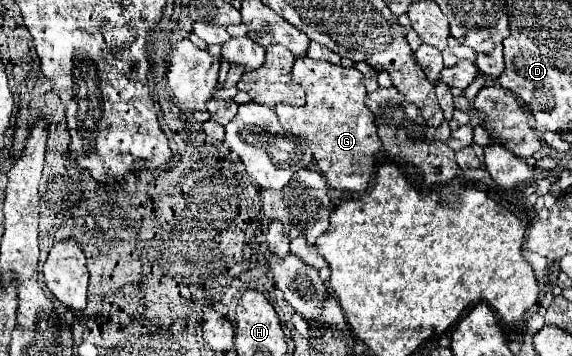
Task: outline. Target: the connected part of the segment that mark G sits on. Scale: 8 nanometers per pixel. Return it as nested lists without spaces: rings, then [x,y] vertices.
[[[298,59],[292,69],[292,79],[306,91],[304,107],[278,105],[276,113],[288,133],[302,137],[332,189],[340,191],[364,191],[374,175],[374,153],[382,147],[374,117],[364,105],[366,87],[362,73],[354,67],[332,65],[314,59]]]

